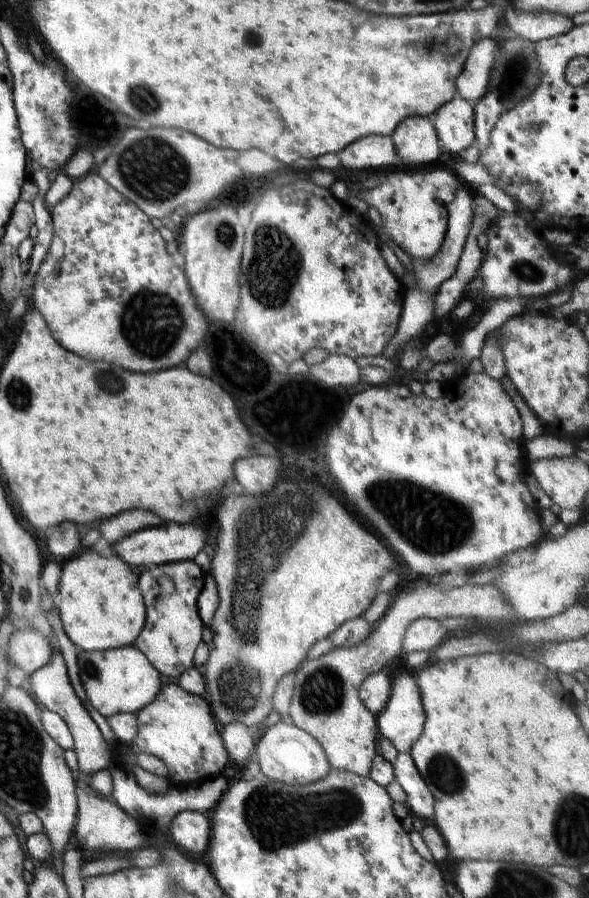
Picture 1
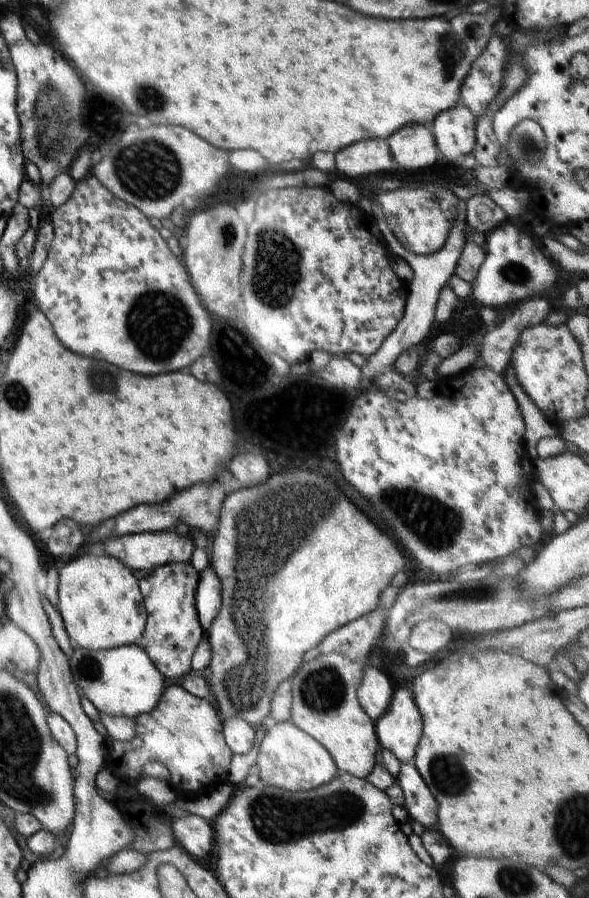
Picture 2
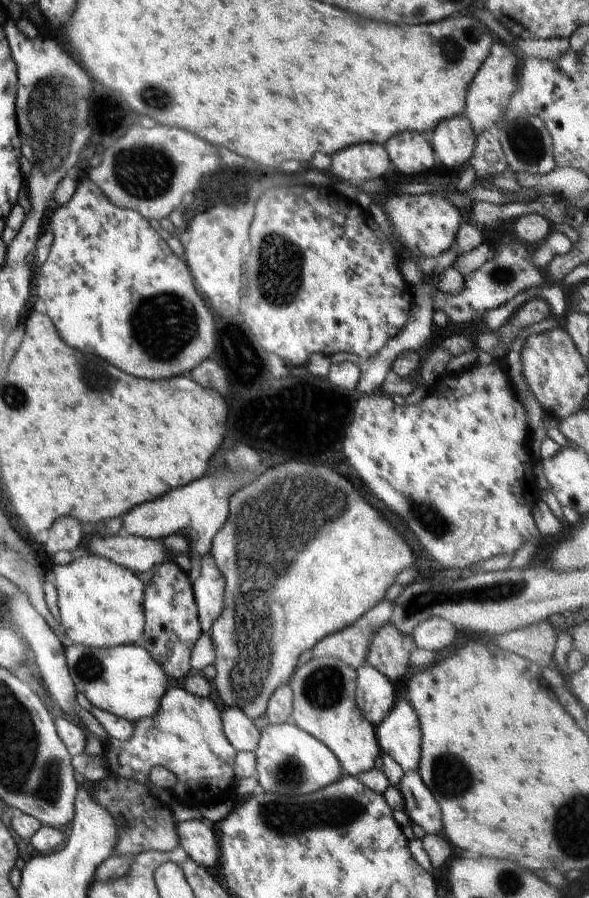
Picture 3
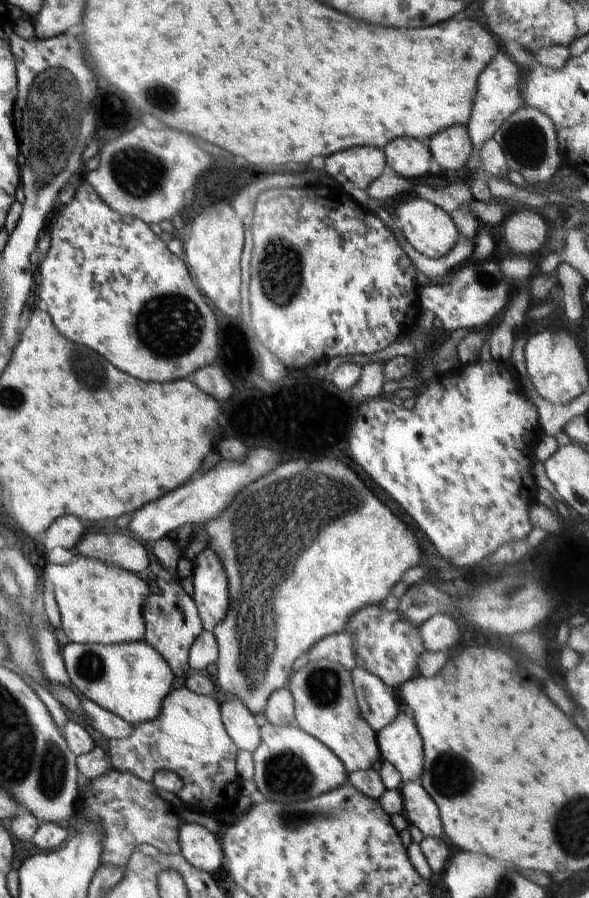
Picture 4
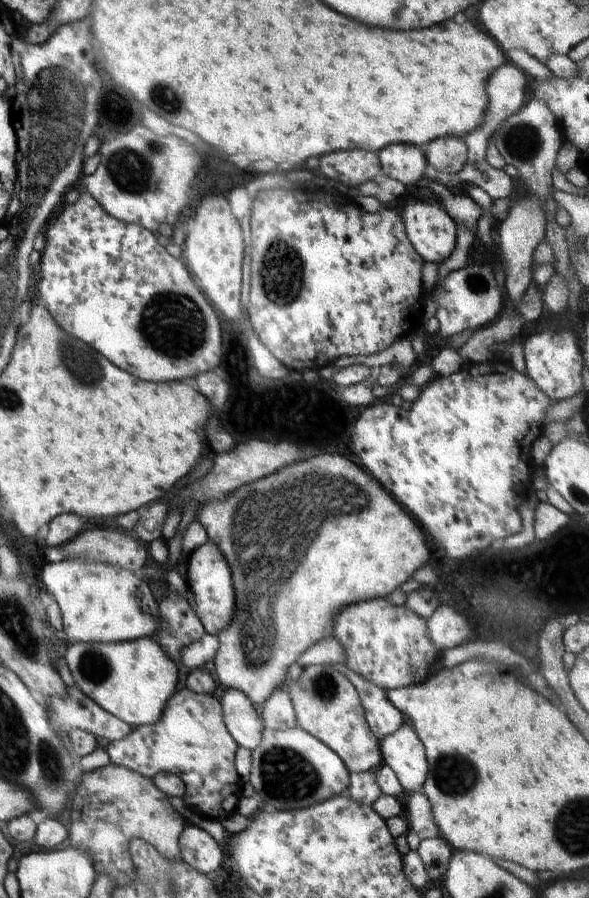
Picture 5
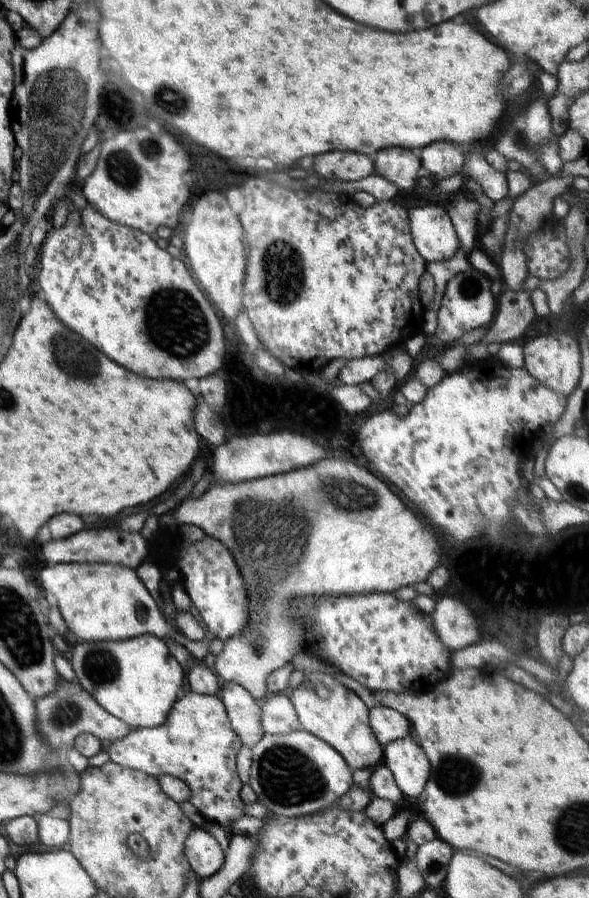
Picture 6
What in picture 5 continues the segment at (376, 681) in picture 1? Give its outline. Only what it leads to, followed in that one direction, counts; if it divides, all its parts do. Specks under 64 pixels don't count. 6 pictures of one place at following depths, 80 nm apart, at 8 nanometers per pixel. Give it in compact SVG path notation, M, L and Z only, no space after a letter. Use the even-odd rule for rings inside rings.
M336 663L333 667L352 682L354 689L358 692L358 698L362 702L366 723L378 741L388 734L394 734L402 726L404 723L402 712L388 700L386 690L364 680L354 670L350 670L346 664Z

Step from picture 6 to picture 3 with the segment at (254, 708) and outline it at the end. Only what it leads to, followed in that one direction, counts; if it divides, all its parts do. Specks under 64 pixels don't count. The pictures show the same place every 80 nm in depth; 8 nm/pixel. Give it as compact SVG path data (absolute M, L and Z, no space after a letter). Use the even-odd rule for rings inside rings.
M226 707L221 712L221 721L228 742L237 752L255 752L259 743L259 731L241 708Z

